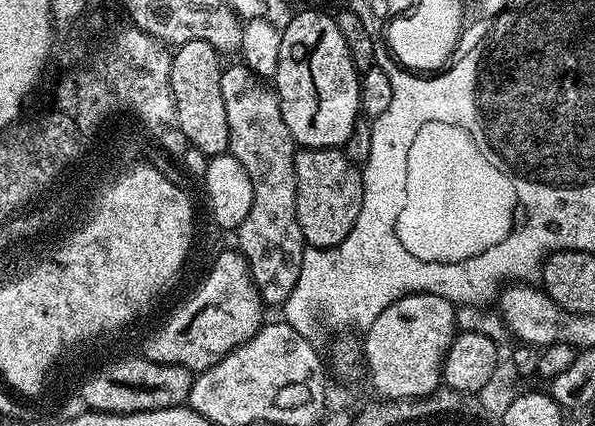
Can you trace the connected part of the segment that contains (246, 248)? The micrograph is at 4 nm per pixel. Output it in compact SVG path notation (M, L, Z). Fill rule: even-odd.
M236 61L224 68L221 73L221 88L223 89L223 109L227 109L227 129L229 130L229 150L228 154L233 155L239 161L239 165L243 165L243 169L247 169L247 177L251 177L251 189L253 196L251 197L251 213L247 213L247 217L243 221L243 225L237 228L235 238L237 238L236 246L239 248L242 255L249 263L249 272L253 278L254 285L257 286L257 291L261 295L262 304L277 303L283 305L287 301L287 297L291 293L291 289L295 289L295 281L299 281L299 269L303 265L303 253L306 249L305 238L299 229L299 217L297 216L297 178L295 177L295 144L293 142L293 134L291 129L287 129L287 121L283 121L283 113L281 112L281 102L277 100L277 92L272 86L269 87L264 78L256 75L251 68L246 67L244 62Z

